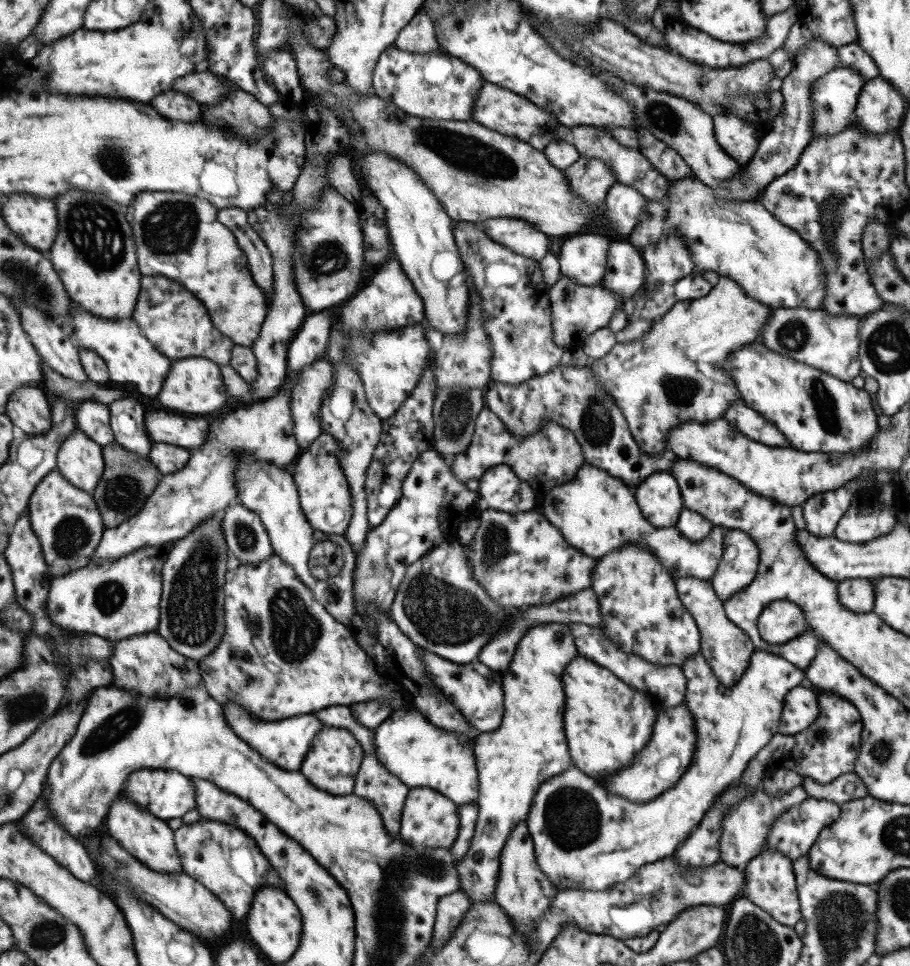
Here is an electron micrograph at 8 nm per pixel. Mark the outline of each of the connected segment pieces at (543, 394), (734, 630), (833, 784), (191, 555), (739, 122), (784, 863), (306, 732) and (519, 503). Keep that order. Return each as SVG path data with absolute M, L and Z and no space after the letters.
M557 364L547 374L532 377L519 385L493 382L491 388L484 389L483 393L484 405L497 415L513 437L529 437L541 431L548 422L554 422L573 433L581 447L584 462L604 470L628 487L635 487L650 474L669 473L672 470L676 456L671 449L666 448L660 459L639 450L629 433L623 413L619 412L613 398L601 390L587 366L580 368Z
M685 577L674 579L674 585L683 608L691 615L698 628L700 655L719 684L724 687L733 686L746 671L750 656L755 650L750 638L725 616L722 602L713 592L709 581Z
M854 772L838 776L824 785L817 784L808 776L803 776L800 785L808 796L828 800L837 805L867 796L862 780Z
M214 515L196 524L183 538L172 541L160 568L161 594L156 633L162 636L171 650L185 658L199 661L207 656L222 639L224 623L224 594L222 591L227 566L227 545L220 525L222 516Z
M727 114L712 115L712 123L719 146L740 165L749 163L760 141L758 128L744 117Z
M765 849L753 857L741 872L743 872L743 882L745 882L741 896L748 898L752 904L761 908L763 912L767 912L779 924L792 927L801 920L792 861L789 858L785 858L783 854L773 849Z
M234 702L222 705L222 713L231 730L247 743L255 752L258 752L269 764L285 771L298 771L301 761L311 744L317 730L323 727L314 713L292 716L285 719L259 719L248 714L242 706Z
M498 464L483 472L475 491L484 508L509 515L531 510L538 494L531 485L519 480L506 464Z

